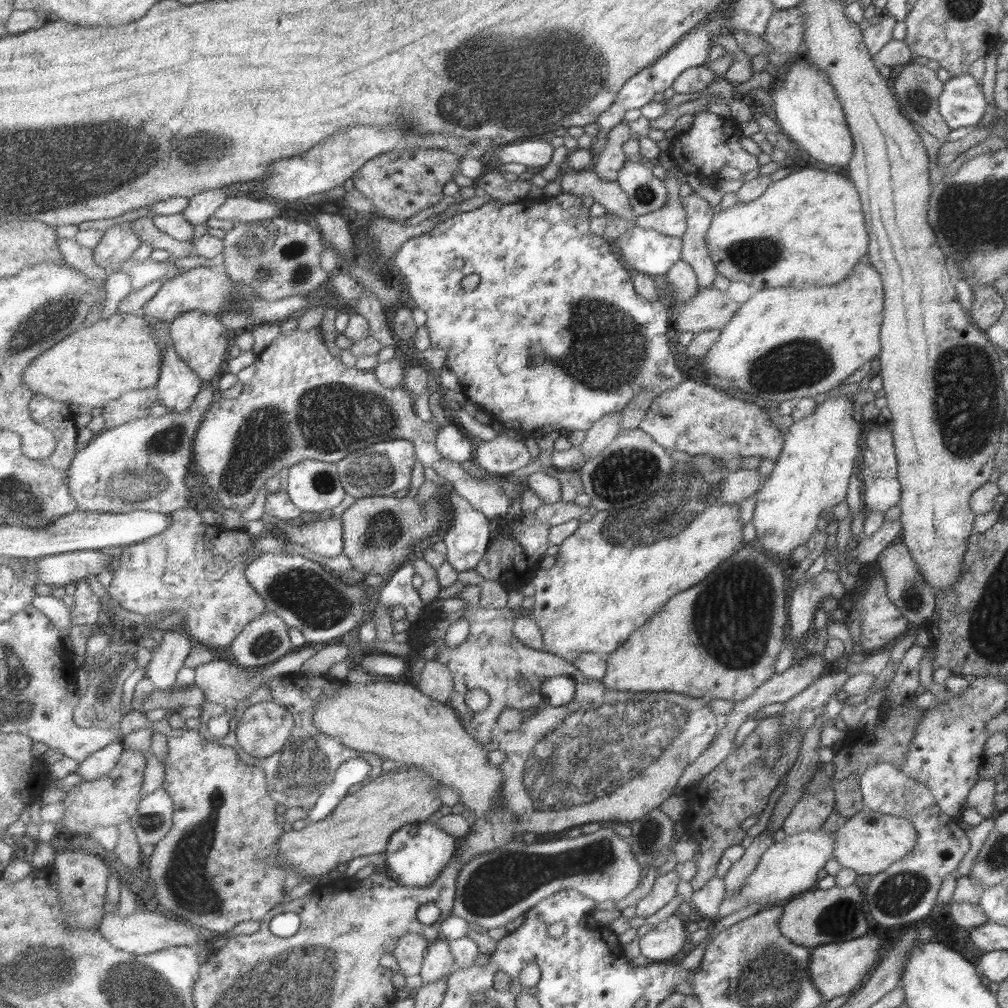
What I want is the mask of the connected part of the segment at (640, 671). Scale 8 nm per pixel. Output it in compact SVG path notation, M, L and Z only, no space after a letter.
M739 543L736 550L723 562L721 562L711 574L692 588L687 588L683 592L677 592L671 599L667 599L663 607L655 612L638 631L634 631L628 636L623 644L616 651L606 655L605 676L600 681L603 687L608 690L625 690L626 692L657 693L673 692L686 695L692 698L699 698L705 702L713 699L729 700L731 702L743 701L745 698L754 694L754 691L769 679L774 673L775 659L777 653L781 650L781 645L785 642L787 636L788 615L785 612L787 606L788 590L785 587L785 578L783 566L773 556L768 556L754 543Z

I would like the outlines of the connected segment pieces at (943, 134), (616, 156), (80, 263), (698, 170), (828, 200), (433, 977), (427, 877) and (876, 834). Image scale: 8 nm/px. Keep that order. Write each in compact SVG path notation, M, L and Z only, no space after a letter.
M913 64L905 65L903 72L893 75L890 79L891 92L903 113L910 119L923 127L925 131L942 144L946 143L947 134L950 129L945 125L942 116L938 114L938 99L942 92L942 83L936 78L933 72L933 84L931 84L931 70L926 65Z
M622 120L620 124L613 126L607 134L605 145L599 154L595 155L593 172L605 181L615 181L617 172L627 160L622 152L622 145L629 139L628 124Z
M75 237L71 240L61 240L61 250L65 252L67 264L79 268L85 276L89 276L93 280L107 278L107 270L95 262L94 249L83 246Z
M702 109L695 112L692 127L687 132L676 134L669 142L666 153L670 159L686 174L701 177L715 177L721 166L731 166L742 174L757 168L757 157L747 154L739 144L741 132L731 117L721 118L717 114Z
M803 168L769 183L756 200L714 214L703 241L717 274L730 282L741 281L756 290L835 284L867 252L861 212L859 195L848 176Z
M443 937L430 944L420 974L423 983L431 983L443 979L443 976L453 972L456 958L449 947L449 941Z
M433 820L413 822L402 827L389 840L384 854L388 871L399 878L401 884L412 888L427 888L431 886L441 872L445 870L456 854L457 840Z
M867 808L848 817L836 831L833 842L833 859L841 867L849 868L857 874L879 874L889 864L897 862L913 848L917 832L909 819L881 814Z

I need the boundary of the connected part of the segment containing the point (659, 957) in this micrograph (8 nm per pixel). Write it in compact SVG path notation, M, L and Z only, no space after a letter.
M672 913L639 937L639 954L649 962L667 961L688 943L688 938L681 918Z

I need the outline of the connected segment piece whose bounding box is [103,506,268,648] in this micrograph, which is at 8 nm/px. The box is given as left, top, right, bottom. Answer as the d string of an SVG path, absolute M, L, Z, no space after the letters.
M191 506L179 509L178 511L171 513L171 516L173 524L171 524L165 532L157 536L151 536L151 539L135 544L134 546L124 548L121 560L119 560L118 565L114 570L113 580L106 589L107 597L103 598L105 609L107 611L110 610L110 604L112 602L117 602L124 610L143 615L144 617L153 614L163 614L164 612L167 613L167 616L171 616L174 613L181 613L185 615L183 622L185 630L191 634L191 638L196 640L198 644L206 645L209 648L214 648L216 646L231 646L233 640L235 640L241 632L245 631L249 622L253 622L253 620L260 618L266 611L268 611L265 597L260 596L260 594L257 593L257 590L249 583L247 575L248 567L254 562L254 559L250 558L249 552L253 550L253 546L255 546L255 542L257 542L257 537L250 532L243 531L241 528L227 529L220 524L205 524L205 522L203 522L203 516L201 516L201 510Z

